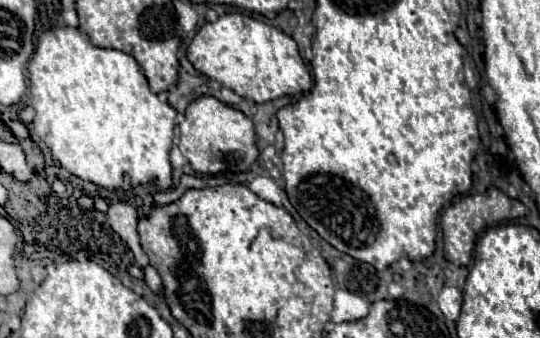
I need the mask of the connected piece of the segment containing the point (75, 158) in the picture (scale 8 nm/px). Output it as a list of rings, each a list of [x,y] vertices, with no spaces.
[[[64,26],[64,28],[54,28],[54,30],[46,30],[40,34],[38,38],[38,44],[36,44],[36,50],[34,50],[34,56],[30,58],[30,104],[32,108],[36,110],[36,116],[34,116],[34,132],[36,136],[40,136],[46,146],[50,148],[52,156],[60,162],[60,166],[64,166],[70,174],[82,178],[82,180],[88,180],[88,182],[94,182],[98,186],[104,186],[104,188],[122,188],[122,190],[128,190],[130,186],[134,184],[156,184],[160,186],[162,190],[170,188],[172,184],[172,166],[170,166],[170,158],[168,158],[168,152],[174,144],[174,118],[176,118],[176,110],[172,106],[168,106],[166,102],[160,102],[158,96],[150,90],[144,74],[140,72],[140,66],[138,62],[130,56],[130,54],[124,54],[120,50],[104,50],[104,48],[98,48],[94,44],[90,44],[90,40],[86,38],[84,32],[80,32],[78,28],[70,28],[70,26]]]

